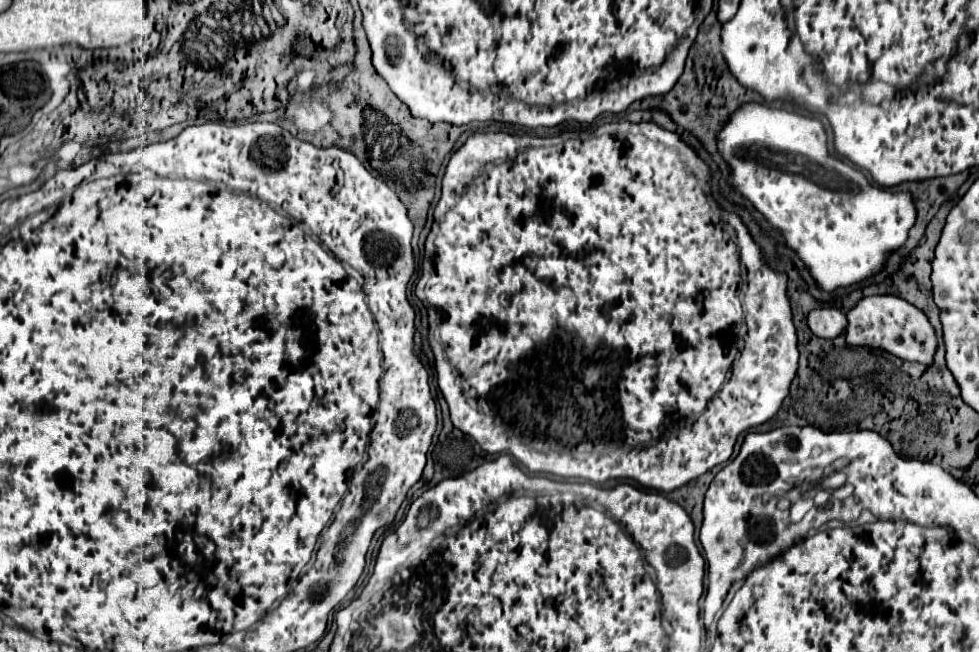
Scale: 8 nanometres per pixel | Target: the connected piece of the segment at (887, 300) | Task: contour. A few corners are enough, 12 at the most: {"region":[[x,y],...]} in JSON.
{"region":[[880,294],[848,312],[846,342],[930,364],[928,316]]}

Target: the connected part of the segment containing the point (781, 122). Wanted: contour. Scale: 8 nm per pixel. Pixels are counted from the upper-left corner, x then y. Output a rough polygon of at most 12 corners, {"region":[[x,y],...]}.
{"region":[[746,102],[728,186],[824,292],[880,274],[912,194],[828,152],[824,124]]}

